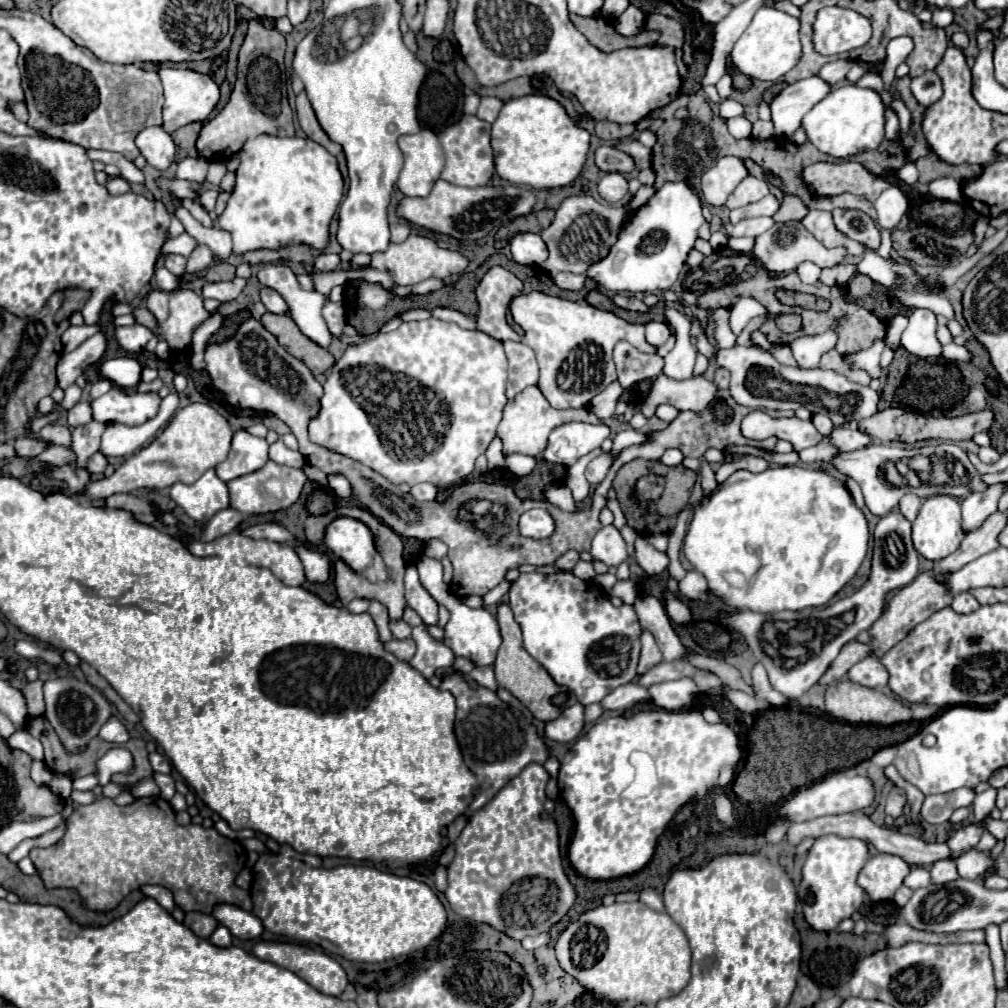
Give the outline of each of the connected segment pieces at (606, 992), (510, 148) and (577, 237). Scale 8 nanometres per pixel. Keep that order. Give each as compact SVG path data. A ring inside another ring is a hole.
M640 900L588 910L556 942L560 966L584 988L610 1000L632 1000L636 1004L656 1004L680 992L690 980L688 954L688 938L672 916L656 912Z
M542 94L504 102L496 122L492 124L494 170L510 184L524 184L530 188L570 184L584 166L588 144L590 134L578 128L556 100Z
M572 196L566 198L560 208L556 210L556 216L552 224L540 232L542 240L548 246L548 260L540 266L548 276L554 276L562 270L584 274L588 266L596 260L602 260L608 254L608 248L616 242L616 236L622 228L622 216L626 212L626 206L608 206L600 204L592 196Z

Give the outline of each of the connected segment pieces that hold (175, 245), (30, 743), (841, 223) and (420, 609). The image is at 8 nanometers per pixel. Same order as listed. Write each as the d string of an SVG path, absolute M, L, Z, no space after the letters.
M180 234L180 236L176 236L176 238L170 238L170 240L162 246L162 254L160 254L158 264L162 266L164 258L166 258L168 254L182 254L182 256L190 256L190 252L194 250L194 246L196 246L196 240L194 240L192 236L188 236L188 234Z
M16 730L10 738L6 738L10 748L18 748L22 752L26 752L28 756L32 756L34 760L42 760L44 752L42 752L42 744L38 738L30 736L26 730Z
M832 210L836 228L846 234L848 238L860 242L862 246L870 250L878 250L880 246L880 232L874 226L874 222L860 210Z
M410 566L406 570L406 602L410 608L414 608L420 614L424 624L434 626L438 622L438 602L420 584L416 566Z

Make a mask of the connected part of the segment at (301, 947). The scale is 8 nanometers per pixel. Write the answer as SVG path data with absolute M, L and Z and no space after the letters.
M260 940L256 946L254 946L254 956L260 958L260 960L268 960L268 962L274 962L282 968L288 968L290 972L298 974L302 980L306 980L310 986L314 986L316 990L320 990L322 994L330 994L330 996L340 996L348 984L346 980L346 972L342 970L342 966L330 958L328 954L320 952L320 950L314 950L306 944L288 944L288 942L264 942Z

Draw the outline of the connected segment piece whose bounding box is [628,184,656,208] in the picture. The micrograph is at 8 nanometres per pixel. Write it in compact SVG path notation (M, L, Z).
M646 184L646 186L640 186L640 190L636 192L636 196L628 202L628 208L640 208L642 204L646 204L650 200L650 196L654 194L654 186L652 184Z

